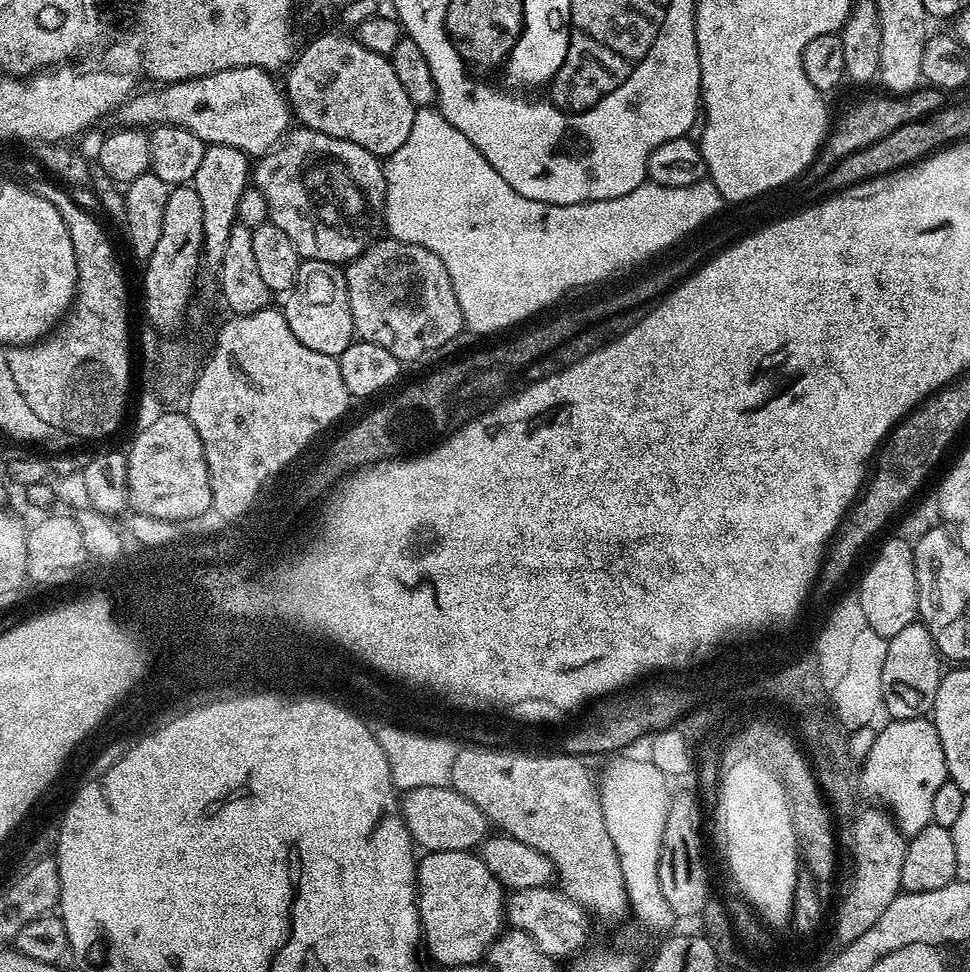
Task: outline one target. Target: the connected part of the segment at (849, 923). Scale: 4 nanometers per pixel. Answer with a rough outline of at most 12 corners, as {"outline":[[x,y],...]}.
{"outline":[[887,811],[852,824],[852,885],[840,946],[866,934],[902,891],[906,837]]}

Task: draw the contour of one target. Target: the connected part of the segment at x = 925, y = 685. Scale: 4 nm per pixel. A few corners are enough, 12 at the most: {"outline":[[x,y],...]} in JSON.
{"outline":[[905,626],[888,641],[883,711],[927,717],[942,675],[932,630]]}

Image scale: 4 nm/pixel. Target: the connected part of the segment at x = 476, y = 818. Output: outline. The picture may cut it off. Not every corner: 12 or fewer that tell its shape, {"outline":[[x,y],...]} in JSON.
{"outline":[[451,786],[409,789],[400,813],[427,852],[471,851],[490,832]]}

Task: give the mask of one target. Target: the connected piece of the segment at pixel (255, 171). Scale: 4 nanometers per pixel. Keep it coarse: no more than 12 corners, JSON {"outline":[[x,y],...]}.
{"outline":[[303,126],[255,161],[269,221],[337,266],[384,228],[384,165]]}

